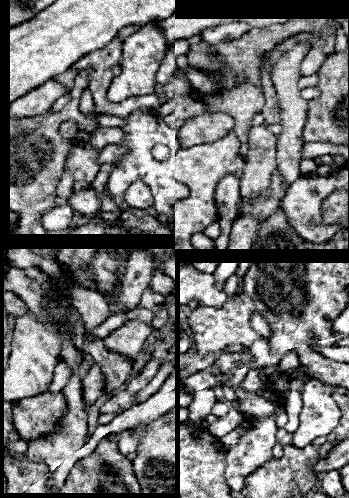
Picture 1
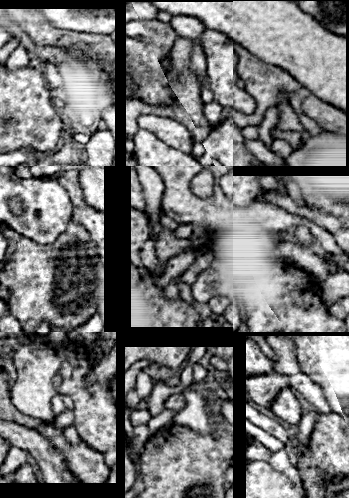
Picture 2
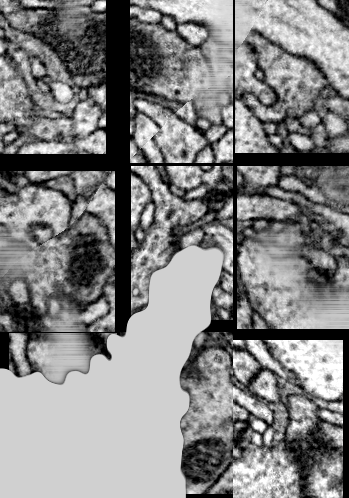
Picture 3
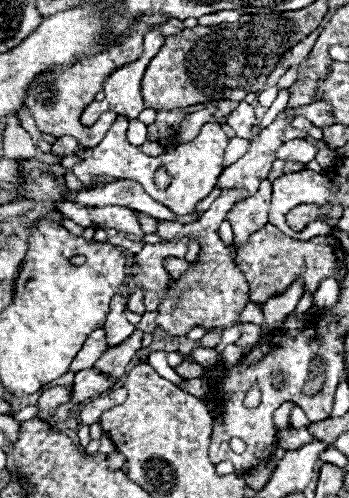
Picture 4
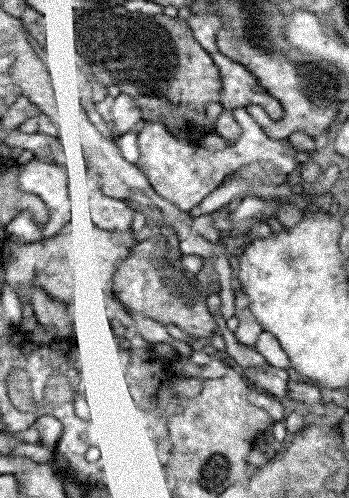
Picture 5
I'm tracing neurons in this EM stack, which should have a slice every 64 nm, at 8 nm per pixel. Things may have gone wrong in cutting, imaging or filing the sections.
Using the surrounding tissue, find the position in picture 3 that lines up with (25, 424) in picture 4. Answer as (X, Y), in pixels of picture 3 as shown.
(323, 424)

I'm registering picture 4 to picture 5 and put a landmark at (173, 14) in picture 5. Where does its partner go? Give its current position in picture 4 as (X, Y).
(187, 24)

